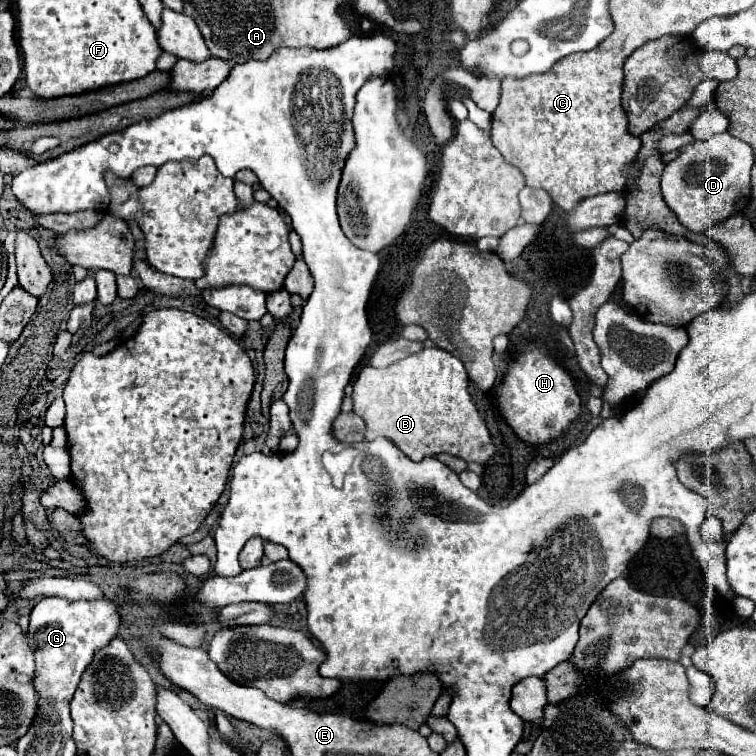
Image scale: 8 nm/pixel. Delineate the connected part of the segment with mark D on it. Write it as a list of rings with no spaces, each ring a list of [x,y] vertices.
[[[730,133],[714,135],[704,143],[690,143],[682,147],[678,159],[668,163],[662,173],[664,201],[676,213],[684,227],[692,229],[694,233],[704,233],[708,225],[728,219],[746,205],[750,197],[752,165],[752,147]]]

